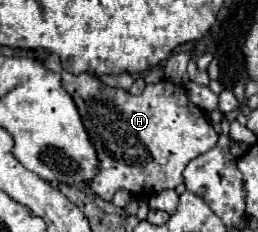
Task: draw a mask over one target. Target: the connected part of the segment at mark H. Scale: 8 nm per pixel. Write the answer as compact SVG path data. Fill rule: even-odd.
M49 54L49 58L45 60L45 68L61 74L63 88L75 100L75 106L87 128L87 134L91 136L91 144L99 156L99 172L93 176L93 180L89 180L89 188L107 202L111 202L113 194L121 188L131 192L133 196L153 196L167 188L175 188L177 184L183 182L181 172L185 170L185 166L193 158L205 154L207 150L211 150L217 144L219 136L215 134L213 126L209 124L207 114L199 106L189 102L183 86L177 86L169 80L161 80L157 84L147 84L143 94L133 96L127 90L103 84L97 76L93 76L89 72L71 74L71 72L63 70L63 66L55 54Z

